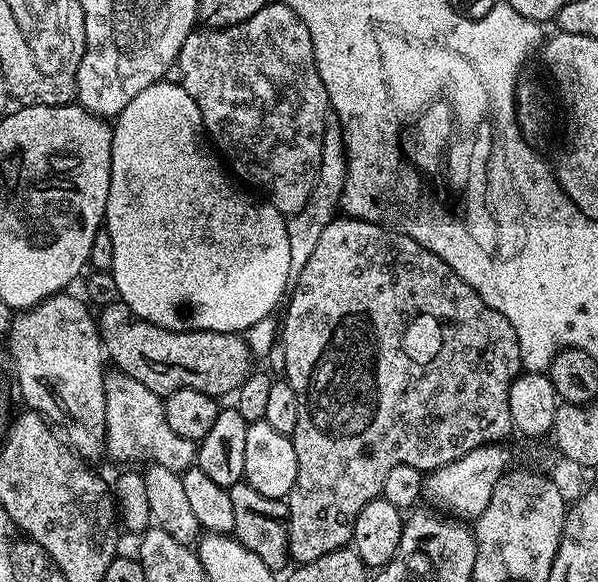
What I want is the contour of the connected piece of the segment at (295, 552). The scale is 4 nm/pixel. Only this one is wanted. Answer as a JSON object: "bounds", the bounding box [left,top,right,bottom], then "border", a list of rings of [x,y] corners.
{"bounds":[281,217,521,564],"border":[[[335,217],[331,223],[325,225],[325,229],[318,238],[317,247],[313,250],[313,255],[309,257],[305,264],[305,269],[301,270],[300,279],[296,283],[296,287],[289,291],[289,298],[286,300],[285,308],[287,312],[281,318],[281,346],[285,351],[285,369],[283,375],[289,385],[293,385],[293,393],[297,393],[297,429],[290,435],[291,444],[297,453],[297,481],[293,485],[293,489],[285,500],[287,505],[287,532],[289,533],[289,545],[287,546],[287,554],[296,564],[308,563],[309,561],[317,561],[317,557],[325,557],[325,553],[333,553],[337,549],[348,546],[353,537],[353,525],[357,521],[357,513],[361,513],[361,509],[365,509],[365,505],[369,505],[369,501],[380,498],[383,493],[383,482],[389,474],[389,469],[394,469],[396,465],[413,465],[413,469],[424,473],[436,471],[438,467],[449,465],[453,461],[463,459],[465,453],[473,453],[473,449],[481,449],[482,447],[490,447],[499,445],[504,442],[503,439],[507,434],[512,434],[511,414],[509,413],[509,389],[511,383],[521,374],[521,364],[519,361],[519,342],[517,341],[517,333],[513,329],[513,325],[509,325],[509,321],[501,313],[497,313],[497,309],[489,306],[485,300],[480,297],[475,289],[456,273],[449,265],[442,260],[440,256],[434,255],[429,249],[422,247],[413,237],[404,233],[402,230],[390,231],[384,224],[379,221],[369,219],[352,219],[350,217]]]}

